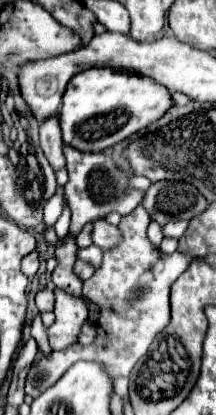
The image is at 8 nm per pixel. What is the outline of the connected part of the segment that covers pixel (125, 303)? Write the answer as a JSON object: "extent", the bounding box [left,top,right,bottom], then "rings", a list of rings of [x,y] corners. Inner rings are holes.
{"extent":[26,205,194,397],"rings":[[[138,205],[130,215],[124,215],[120,221],[120,231],[122,231],[122,241],[120,245],[116,245],[114,249],[104,253],[104,261],[102,267],[88,279],[84,281],[84,297],[88,297],[90,301],[94,301],[100,307],[100,319],[98,319],[98,335],[94,345],[90,347],[82,347],[80,343],[66,347],[64,351],[54,351],[48,359],[40,359],[40,363],[34,363],[28,379],[26,379],[26,393],[32,397],[38,397],[44,389],[48,389],[50,385],[54,385],[76,361],[96,361],[100,365],[104,365],[104,371],[108,371],[110,377],[120,377],[120,375],[130,375],[132,367],[146,355],[152,339],[156,335],[160,335],[168,323],[170,323],[170,285],[174,283],[174,279],[180,277],[180,273],[184,273],[190,265],[190,261],[194,257],[184,255],[184,253],[172,253],[172,255],[164,255],[158,247],[154,247],[148,237],[146,237],[146,229],[150,223],[150,215],[146,213],[146,209],[142,205]]]}

